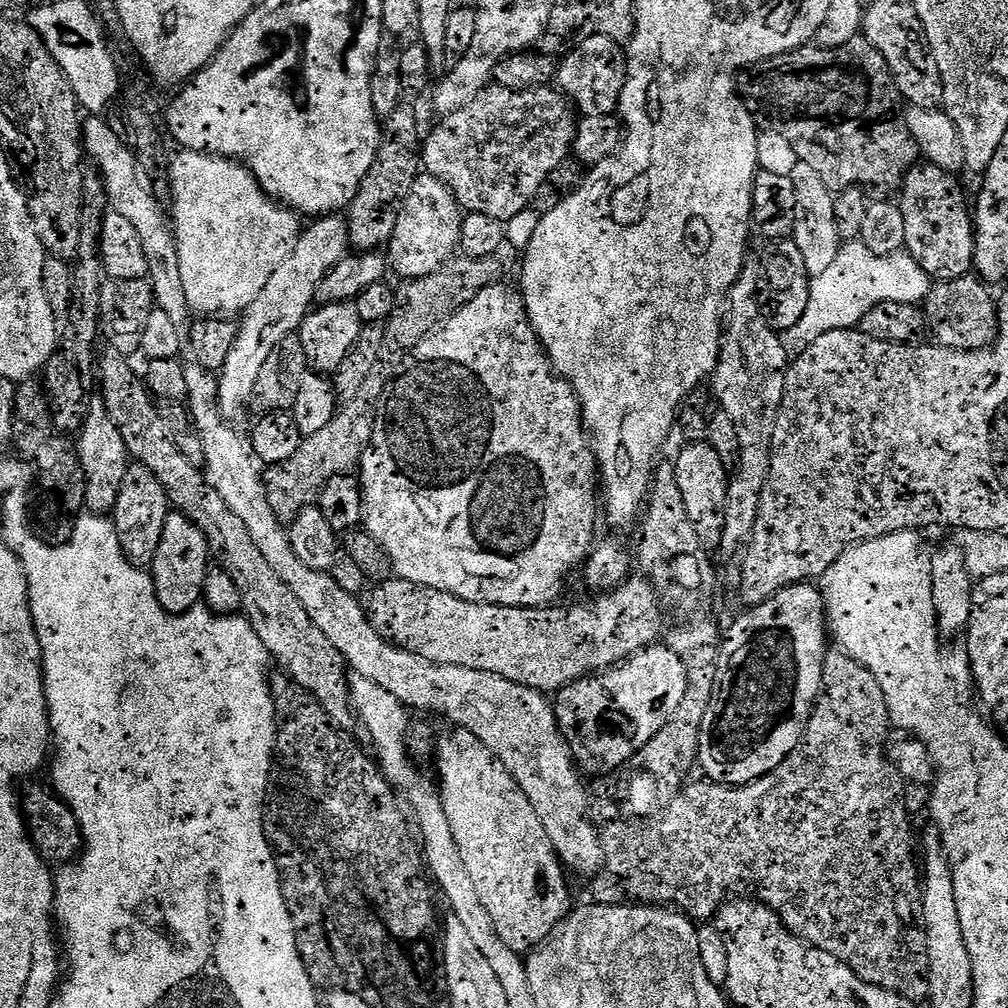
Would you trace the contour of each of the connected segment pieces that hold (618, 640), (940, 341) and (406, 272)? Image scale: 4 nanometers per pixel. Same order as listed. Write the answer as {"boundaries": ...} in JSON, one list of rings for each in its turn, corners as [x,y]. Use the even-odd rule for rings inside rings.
{"boundaries":[[[[629,575],[623,584],[611,589],[609,592],[601,593],[593,604],[572,604],[569,608],[556,608],[560,606],[541,606],[538,608],[500,608],[496,604],[475,604],[466,602],[454,594],[439,592],[433,588],[417,588],[414,584],[406,584],[399,578],[391,578],[385,584],[380,584],[368,596],[366,600],[366,613],[368,621],[372,624],[374,630],[383,640],[393,644],[396,648],[406,650],[410,654],[416,654],[422,658],[434,662],[435,664],[449,664],[450,666],[466,666],[470,670],[482,670],[495,676],[506,678],[515,684],[521,684],[527,688],[533,688],[535,692],[545,694],[555,694],[561,688],[568,684],[573,684],[576,680],[583,680],[585,676],[590,676],[598,672],[605,671],[609,668],[615,668],[617,664],[633,656],[642,648],[647,648],[659,641],[662,636],[662,626],[660,630],[660,614],[662,615],[661,603],[657,600],[656,593],[647,579],[639,575]]],[[[972,274],[933,283],[922,303],[931,339],[939,347],[953,348],[955,352],[977,352],[988,347],[998,335],[998,304],[988,291],[989,285]]],[[[428,173],[417,175],[414,186],[400,204],[394,234],[386,245],[386,259],[391,273],[395,273],[400,280],[418,280],[445,265],[460,245],[463,217],[460,205],[444,183]]]]}

